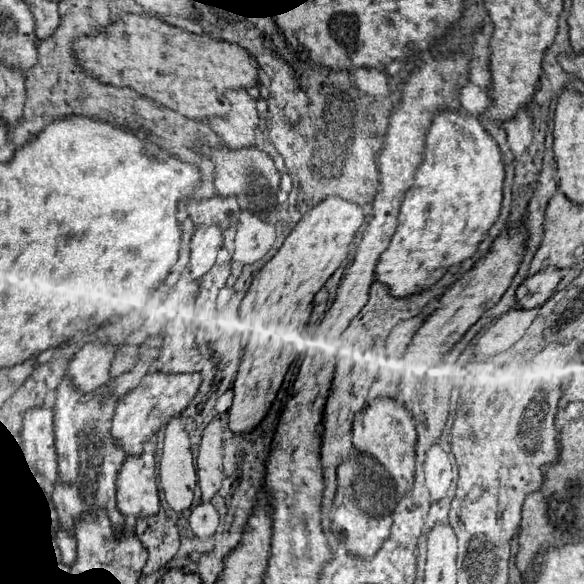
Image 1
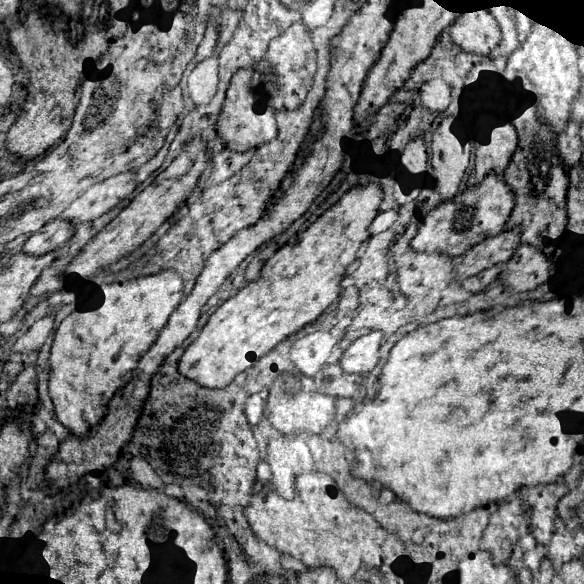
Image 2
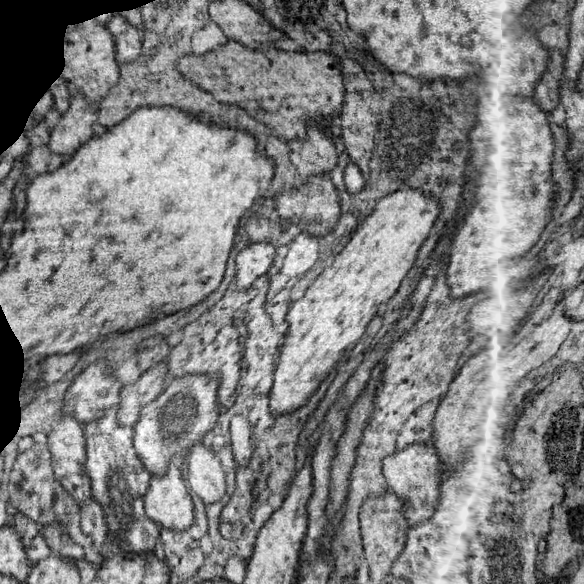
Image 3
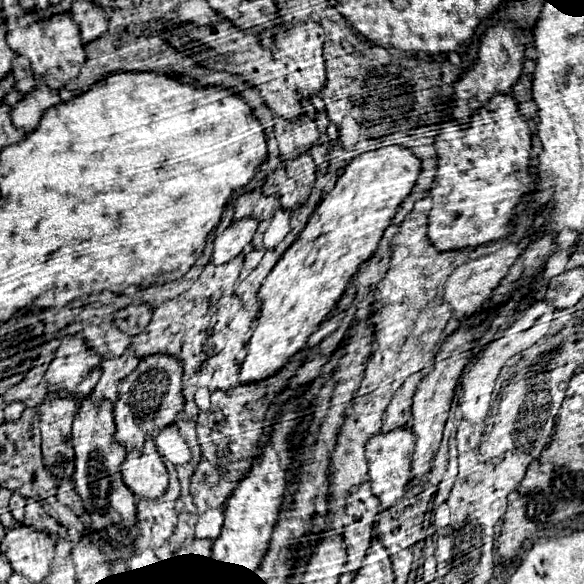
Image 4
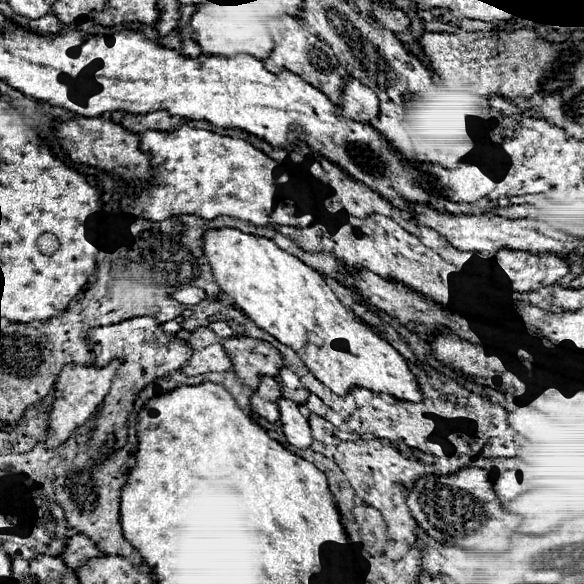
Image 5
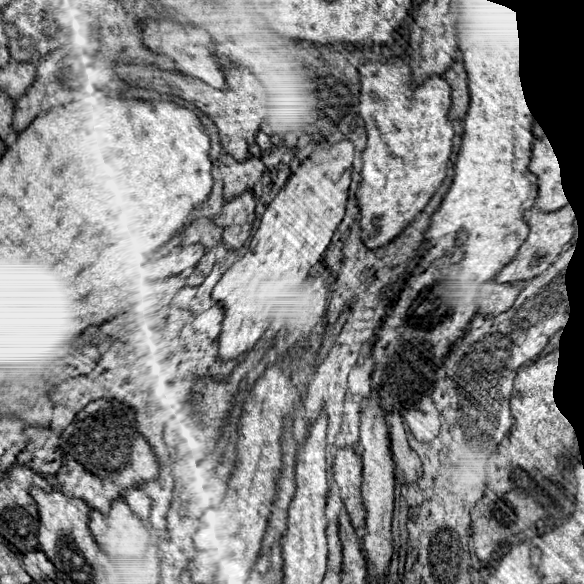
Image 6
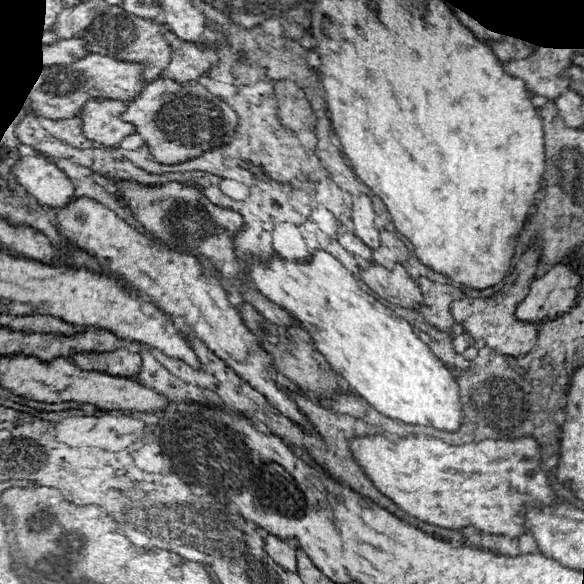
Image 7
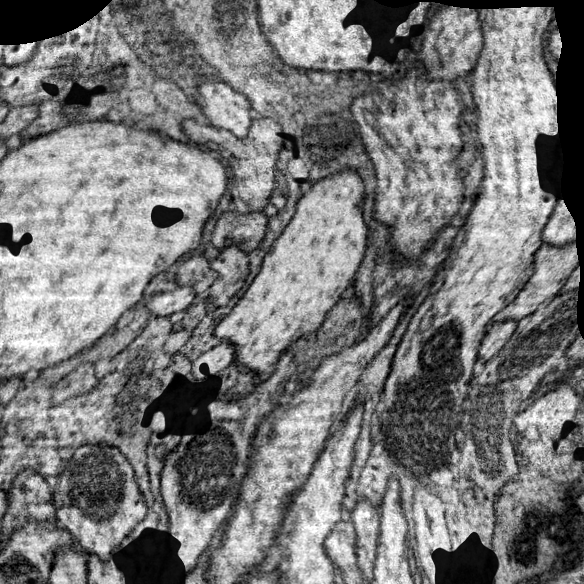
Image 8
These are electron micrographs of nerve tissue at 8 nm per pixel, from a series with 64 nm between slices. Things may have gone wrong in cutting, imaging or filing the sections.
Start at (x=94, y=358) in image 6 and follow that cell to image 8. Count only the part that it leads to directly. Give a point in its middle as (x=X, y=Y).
(x=83, y=380)

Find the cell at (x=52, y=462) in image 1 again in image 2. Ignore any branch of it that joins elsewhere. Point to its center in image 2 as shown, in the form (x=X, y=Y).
(x=583, y=207)

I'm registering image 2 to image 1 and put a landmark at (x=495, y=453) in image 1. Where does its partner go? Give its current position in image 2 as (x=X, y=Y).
(x=141, y=85)

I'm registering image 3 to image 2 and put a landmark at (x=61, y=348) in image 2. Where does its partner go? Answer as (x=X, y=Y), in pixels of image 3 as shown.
(x=555, y=189)

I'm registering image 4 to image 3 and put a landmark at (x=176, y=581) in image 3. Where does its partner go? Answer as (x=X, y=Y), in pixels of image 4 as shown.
(x=151, y=543)

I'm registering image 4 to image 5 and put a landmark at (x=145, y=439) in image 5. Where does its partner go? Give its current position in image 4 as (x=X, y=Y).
(x=212, y=86)

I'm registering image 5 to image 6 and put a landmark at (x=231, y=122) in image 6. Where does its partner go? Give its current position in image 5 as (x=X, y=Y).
(x=159, y=351)

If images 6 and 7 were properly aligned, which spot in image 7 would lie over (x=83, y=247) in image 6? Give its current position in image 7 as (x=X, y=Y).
(x=418, y=142)

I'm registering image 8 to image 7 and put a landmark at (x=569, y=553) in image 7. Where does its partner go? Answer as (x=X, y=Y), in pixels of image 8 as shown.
(x=463, y=54)

